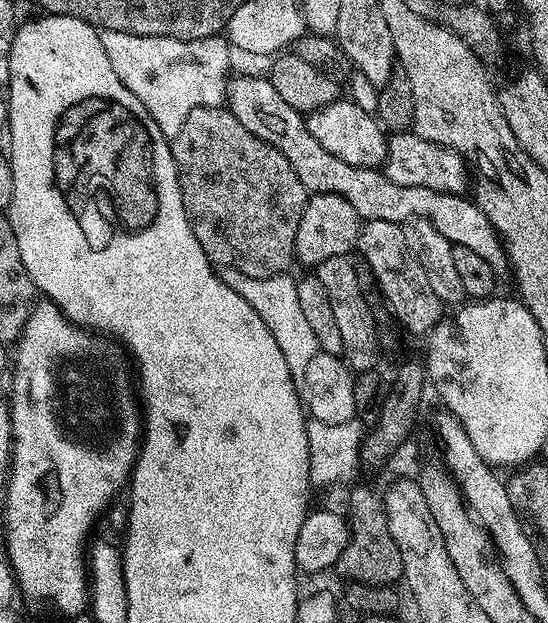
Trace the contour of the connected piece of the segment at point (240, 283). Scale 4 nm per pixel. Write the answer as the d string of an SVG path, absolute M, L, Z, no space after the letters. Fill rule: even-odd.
M235 268L222 269L219 277L228 286L235 288L235 292L239 292L239 296L243 296L243 300L247 300L247 304L251 304L251 308L259 312L259 316L263 316L263 324L271 328L271 336L275 336L275 344L279 344L283 352L283 360L287 360L287 368L291 368L291 376L295 380L300 380L307 372L307 364L319 353L319 347L315 340L315 332L311 332L308 321L303 317L303 311L299 305L297 282L289 279L288 273L260 278L247 276Z

